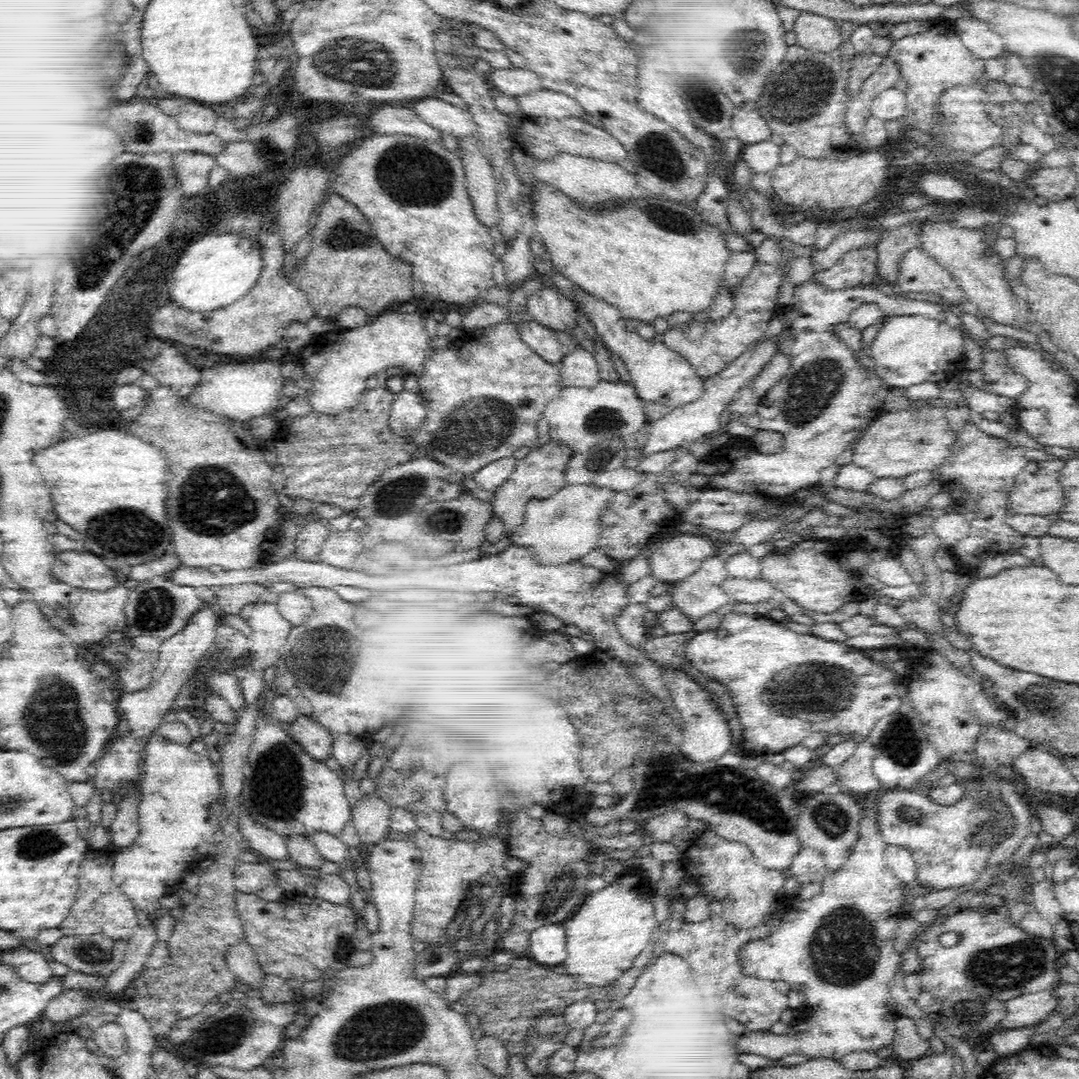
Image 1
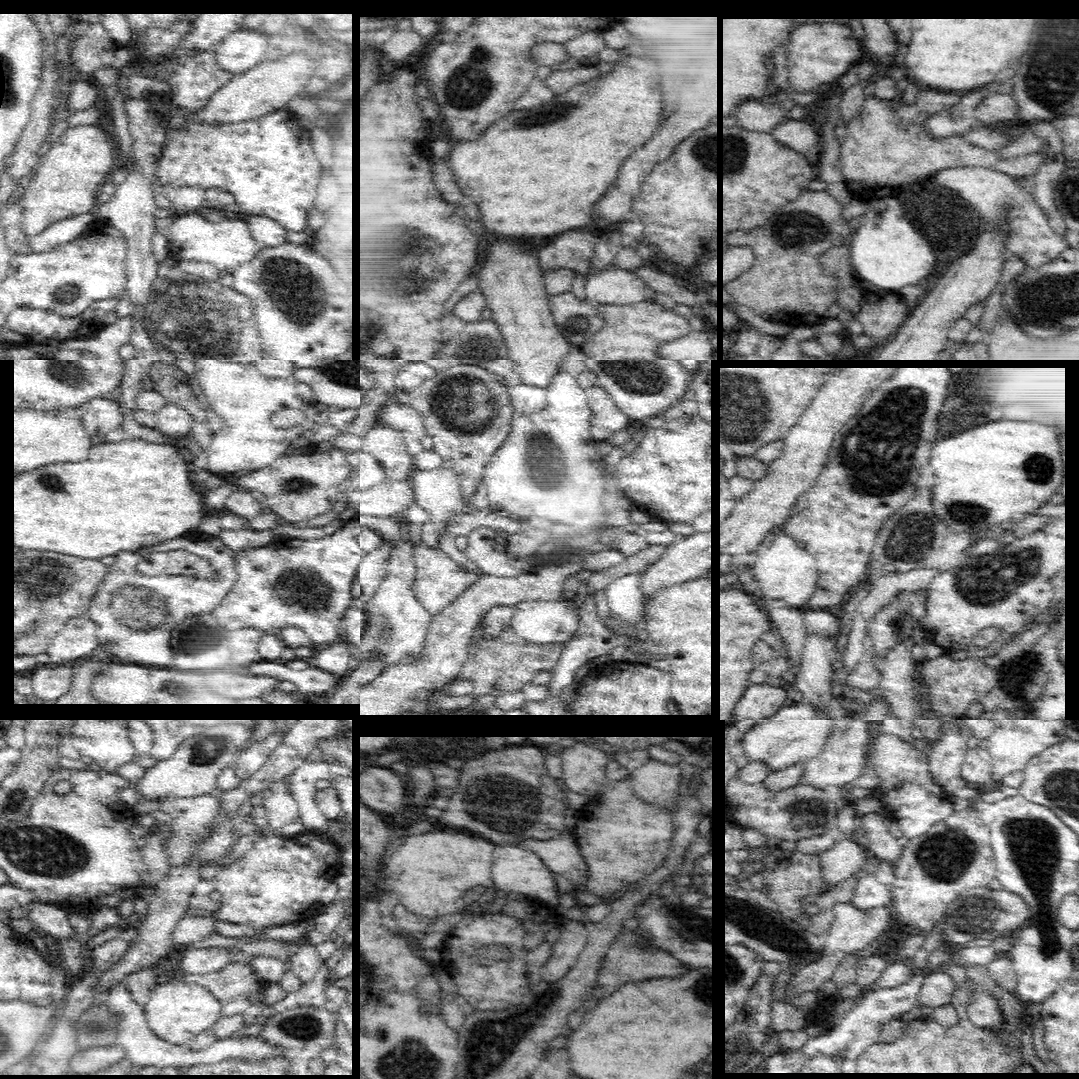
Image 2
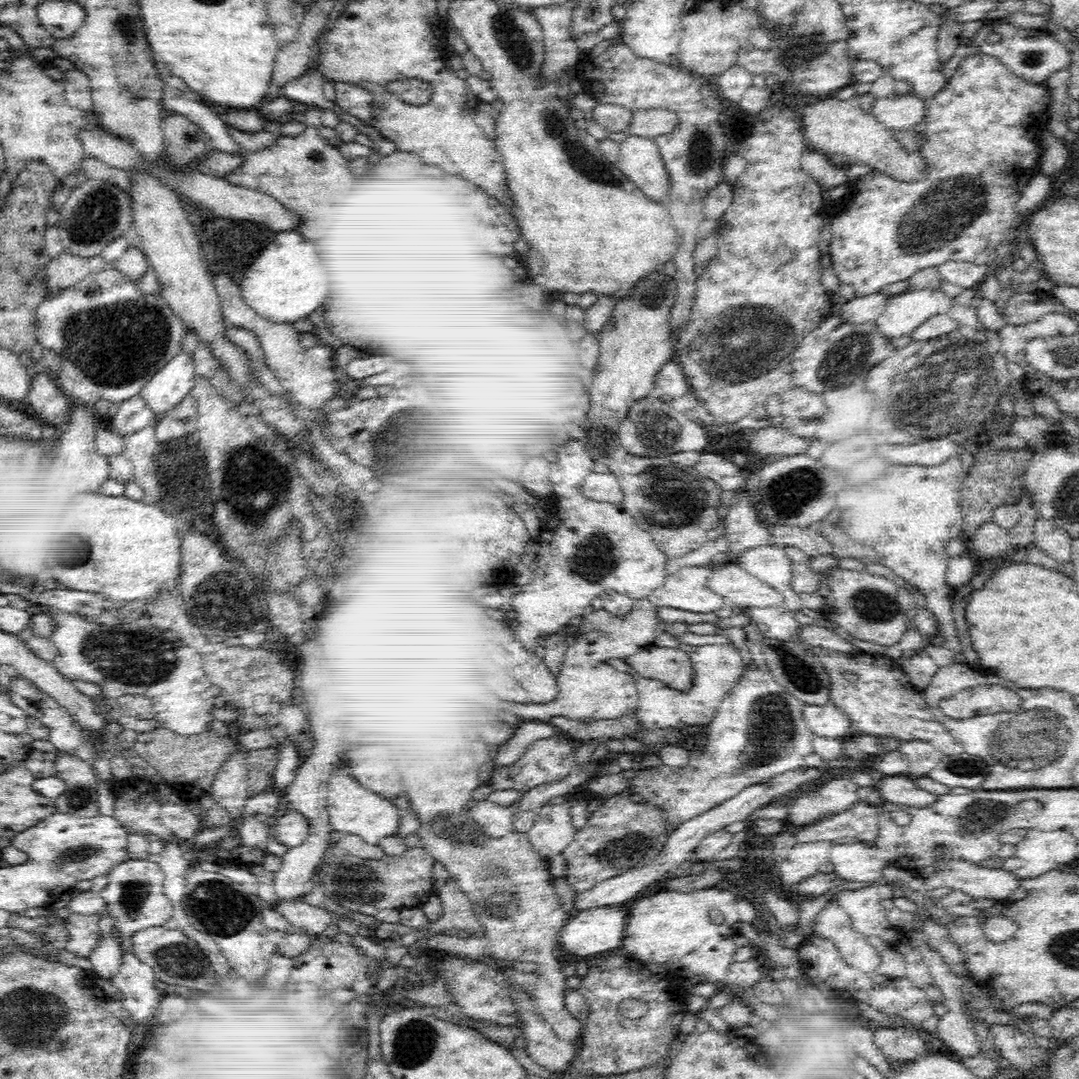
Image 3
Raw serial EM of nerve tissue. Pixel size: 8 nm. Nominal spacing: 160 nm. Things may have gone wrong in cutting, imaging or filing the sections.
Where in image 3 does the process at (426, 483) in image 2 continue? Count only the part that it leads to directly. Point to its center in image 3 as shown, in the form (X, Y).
(690, 591)

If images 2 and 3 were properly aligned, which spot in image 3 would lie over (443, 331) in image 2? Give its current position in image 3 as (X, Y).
(694, 414)

